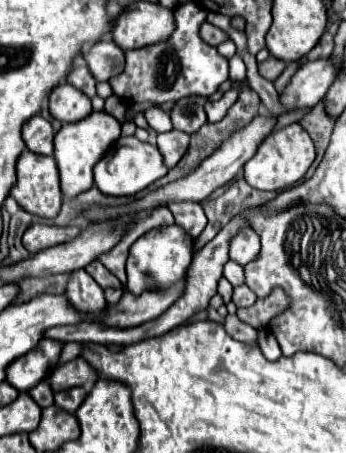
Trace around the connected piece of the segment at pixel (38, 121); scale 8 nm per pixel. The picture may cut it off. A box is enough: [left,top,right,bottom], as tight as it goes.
[22,116,54,154]

